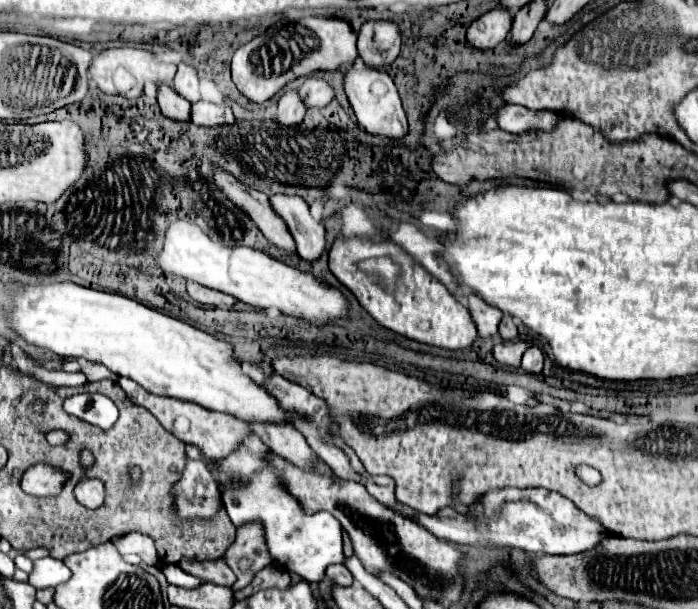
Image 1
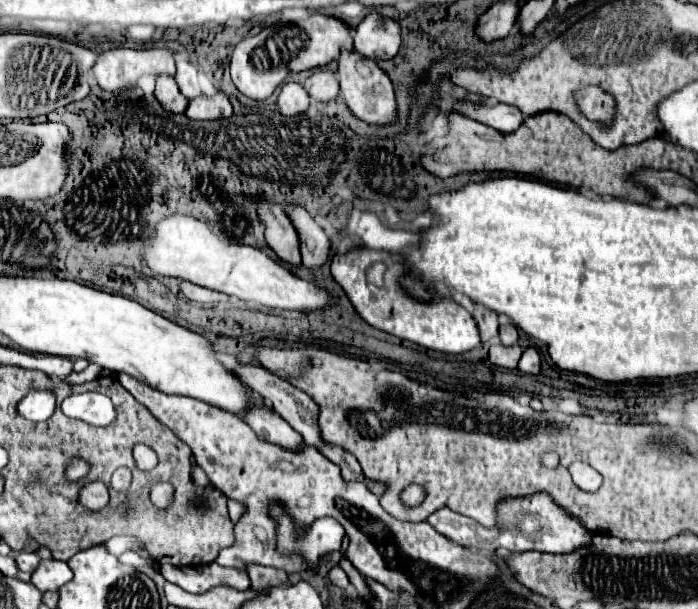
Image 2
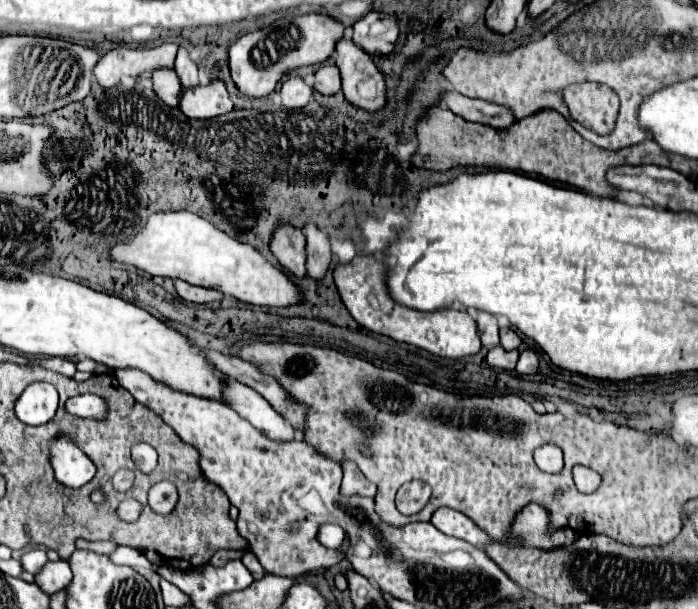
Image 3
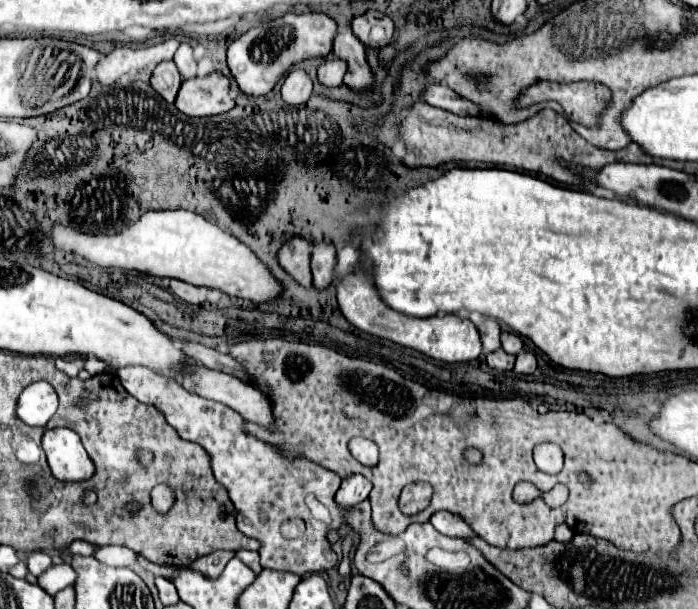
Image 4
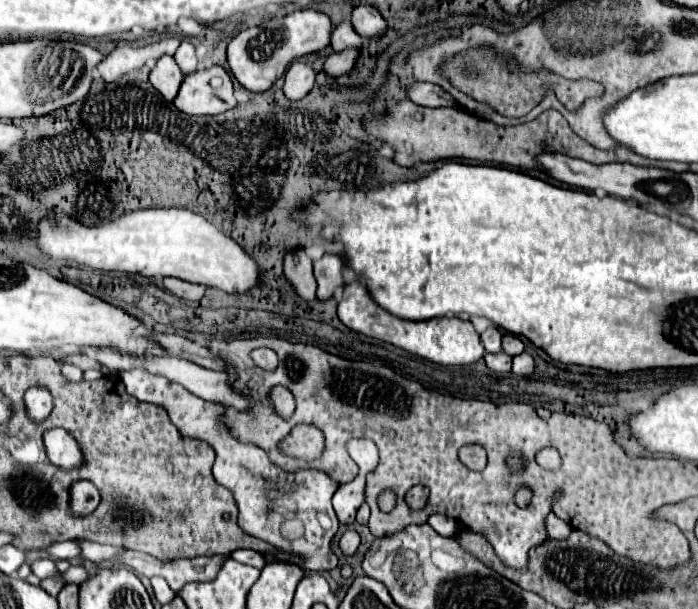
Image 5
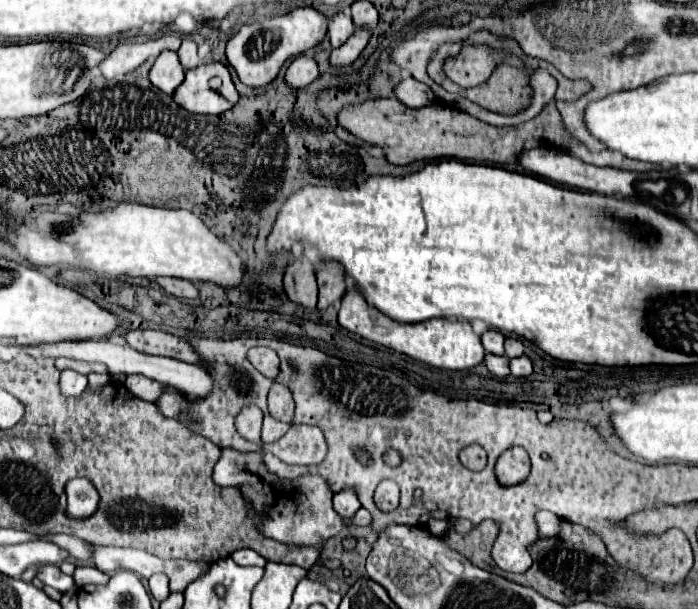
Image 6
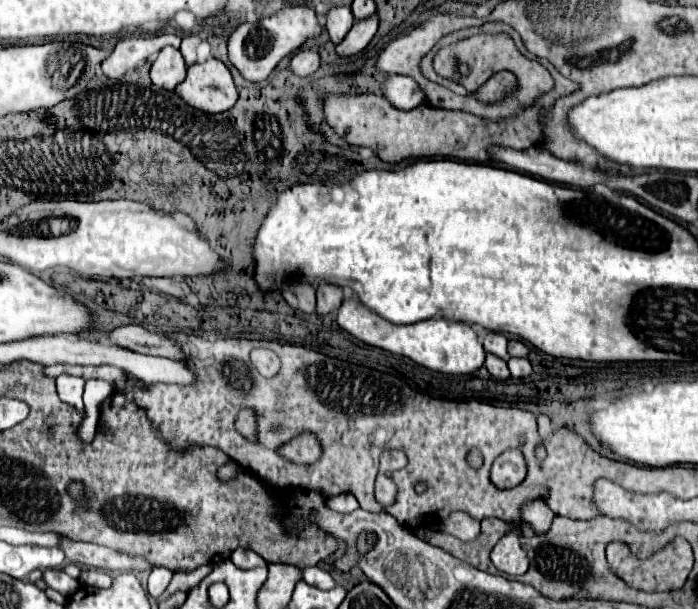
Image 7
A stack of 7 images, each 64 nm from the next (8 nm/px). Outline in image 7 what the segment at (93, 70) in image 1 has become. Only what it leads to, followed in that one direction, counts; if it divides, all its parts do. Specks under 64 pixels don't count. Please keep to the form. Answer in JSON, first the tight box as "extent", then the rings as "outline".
{"extent":[102,34,180,78],"outline":[[[160,34],[160,36],[130,36],[116,44],[112,54],[102,62],[102,70],[108,78],[120,78],[130,68],[136,68],[140,62],[144,62],[150,54],[162,50],[164,46],[180,46],[178,34]]]}

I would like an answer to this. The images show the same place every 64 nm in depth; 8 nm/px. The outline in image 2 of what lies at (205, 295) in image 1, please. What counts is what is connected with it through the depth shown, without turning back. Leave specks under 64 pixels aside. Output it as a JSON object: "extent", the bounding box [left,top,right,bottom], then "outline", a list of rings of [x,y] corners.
{"extent":[180,282,228,304],"outline":[[[180,282],[180,290],[188,300],[194,300],[194,302],[200,302],[200,304],[214,304],[214,302],[226,302],[228,300],[226,294],[196,286],[192,282]]]}

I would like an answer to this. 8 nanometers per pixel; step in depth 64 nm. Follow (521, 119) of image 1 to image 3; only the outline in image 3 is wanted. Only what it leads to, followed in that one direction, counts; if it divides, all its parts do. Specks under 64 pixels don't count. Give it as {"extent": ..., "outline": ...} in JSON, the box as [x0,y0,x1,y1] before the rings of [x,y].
{"extent":[438,90,514,128],"outline":[[[446,90],[440,92],[438,96],[438,104],[444,104],[448,110],[452,110],[454,114],[472,120],[472,122],[480,122],[480,124],[490,124],[494,128],[508,128],[514,122],[514,116],[508,108],[498,106],[498,104],[490,104],[484,100],[474,100],[474,98],[466,98],[458,92]]]}

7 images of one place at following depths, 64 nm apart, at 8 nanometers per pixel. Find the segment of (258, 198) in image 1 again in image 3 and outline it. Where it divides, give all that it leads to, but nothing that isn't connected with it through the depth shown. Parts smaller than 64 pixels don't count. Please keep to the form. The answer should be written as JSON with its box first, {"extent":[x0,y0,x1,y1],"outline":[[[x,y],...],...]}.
{"extent":[272,226,306,278],"outline":[[[282,226],[272,240],[272,254],[282,268],[292,272],[296,278],[306,276],[306,236],[292,228]]]}

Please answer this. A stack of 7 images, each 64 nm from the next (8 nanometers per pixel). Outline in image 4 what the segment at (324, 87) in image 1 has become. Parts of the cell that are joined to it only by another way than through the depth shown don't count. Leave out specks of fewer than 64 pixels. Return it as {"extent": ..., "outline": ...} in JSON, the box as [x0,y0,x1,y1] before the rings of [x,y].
{"extent":[318,60,348,86],"outline":[[[326,60],[322,66],[318,66],[318,80],[326,86],[340,86],[344,74],[348,72],[346,68],[346,60]]]}

